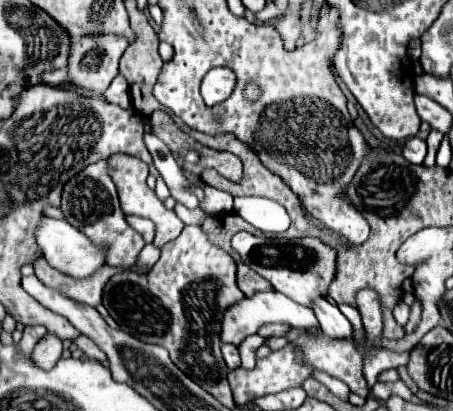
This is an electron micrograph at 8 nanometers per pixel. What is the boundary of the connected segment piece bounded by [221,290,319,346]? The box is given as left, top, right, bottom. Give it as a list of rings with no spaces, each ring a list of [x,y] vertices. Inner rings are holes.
[[[269,290],[269,292],[257,292],[251,298],[243,298],[241,302],[235,302],[233,306],[229,306],[229,310],[223,316],[223,330],[221,330],[221,340],[227,344],[235,344],[239,346],[247,336],[253,336],[259,332],[261,326],[267,324],[287,324],[291,328],[307,328],[307,326],[317,326],[317,318],[315,312],[309,306],[297,304],[293,300],[289,300],[285,294],[277,292],[277,290]]]

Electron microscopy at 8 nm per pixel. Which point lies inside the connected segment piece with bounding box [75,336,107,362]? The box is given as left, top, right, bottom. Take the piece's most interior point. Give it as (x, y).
(87, 345)

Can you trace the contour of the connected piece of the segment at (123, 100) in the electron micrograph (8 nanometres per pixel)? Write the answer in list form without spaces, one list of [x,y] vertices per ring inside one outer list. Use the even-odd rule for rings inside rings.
[[[117,74],[117,78],[113,78],[111,86],[105,90],[105,98],[111,104],[121,104],[123,108],[131,108],[131,98],[129,98],[129,82],[125,76]]]

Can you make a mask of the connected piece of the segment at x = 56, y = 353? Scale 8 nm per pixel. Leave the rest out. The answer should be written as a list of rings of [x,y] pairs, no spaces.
[[[47,332],[35,346],[31,358],[35,364],[39,364],[43,370],[49,370],[55,366],[55,362],[61,358],[63,352],[63,340],[59,340],[53,332]]]

